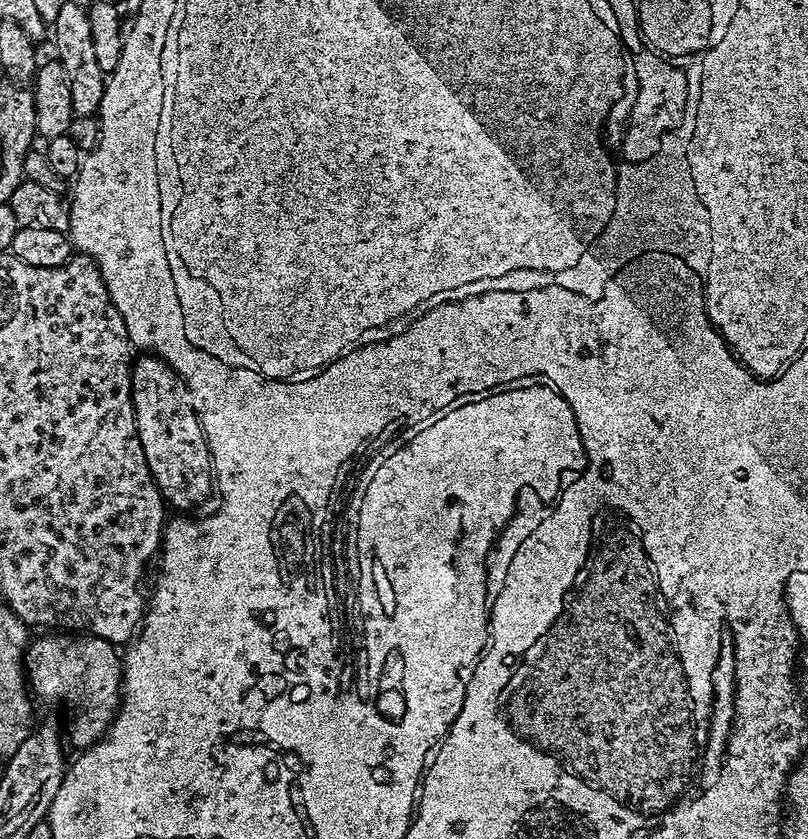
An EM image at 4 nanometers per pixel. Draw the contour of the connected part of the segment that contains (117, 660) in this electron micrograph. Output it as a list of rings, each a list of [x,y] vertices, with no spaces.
[[[40,634],[31,641],[26,653],[26,676],[37,697],[68,704],[72,725],[66,736],[76,750],[89,748],[104,739],[120,708],[124,686],[124,666],[117,645],[87,634]]]

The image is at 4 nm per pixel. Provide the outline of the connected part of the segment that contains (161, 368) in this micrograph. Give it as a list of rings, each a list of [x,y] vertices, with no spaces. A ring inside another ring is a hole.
[[[144,354],[132,366],[132,405],[138,438],[161,496],[171,507],[173,504],[177,508],[177,513],[191,513],[191,508],[198,507],[214,492],[212,455],[196,416],[192,391],[165,360]]]

